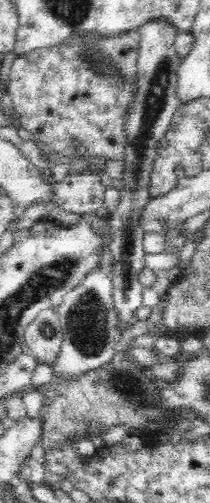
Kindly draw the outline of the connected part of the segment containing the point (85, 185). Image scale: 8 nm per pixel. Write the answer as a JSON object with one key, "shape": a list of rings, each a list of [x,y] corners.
{"shape":[[[70,172],[61,182],[55,183],[58,206],[72,214],[93,213],[105,206],[106,188],[100,176],[84,172]]]}

